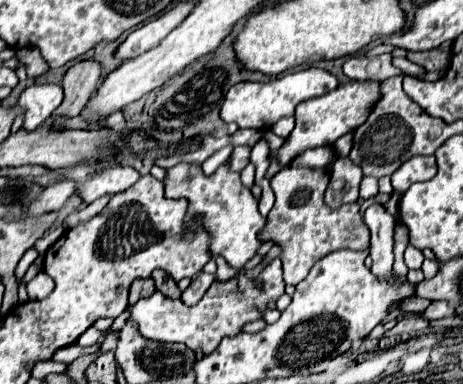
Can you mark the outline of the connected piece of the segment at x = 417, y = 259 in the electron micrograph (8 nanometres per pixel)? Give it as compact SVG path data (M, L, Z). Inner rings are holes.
M409 244L408 252L405 252L404 261L411 270L419 270L421 264L423 264L423 252Z

